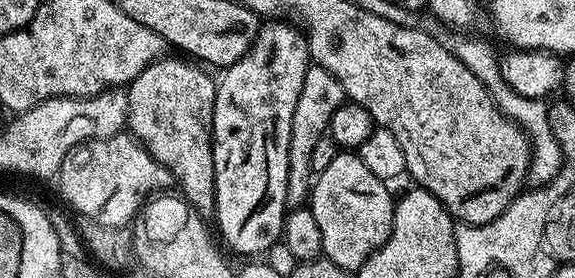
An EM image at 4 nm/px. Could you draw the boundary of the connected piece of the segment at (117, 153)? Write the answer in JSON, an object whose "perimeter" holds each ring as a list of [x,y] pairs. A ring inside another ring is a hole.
{"perimeter":[[[129,132],[94,138],[71,150],[56,175],[57,182],[67,204],[82,214],[78,216],[109,226],[133,223],[147,199],[175,185],[170,170],[160,165]]]}

